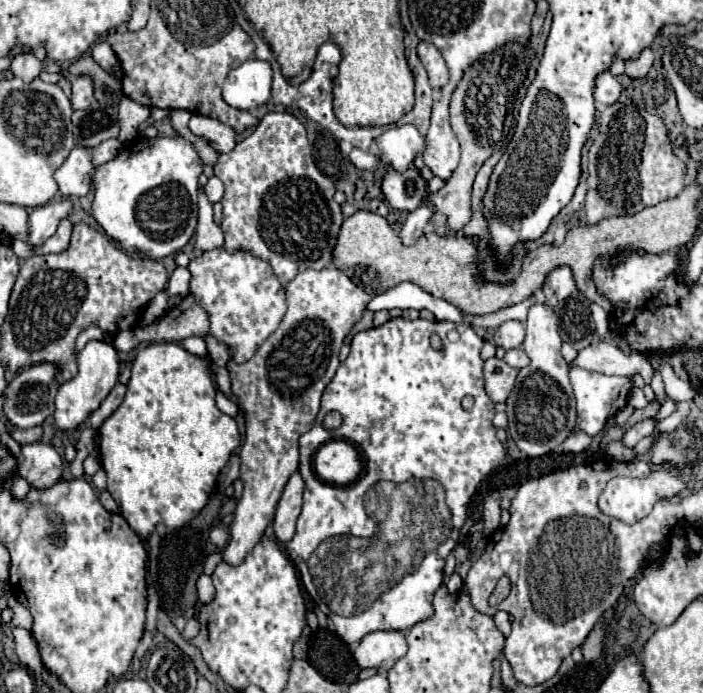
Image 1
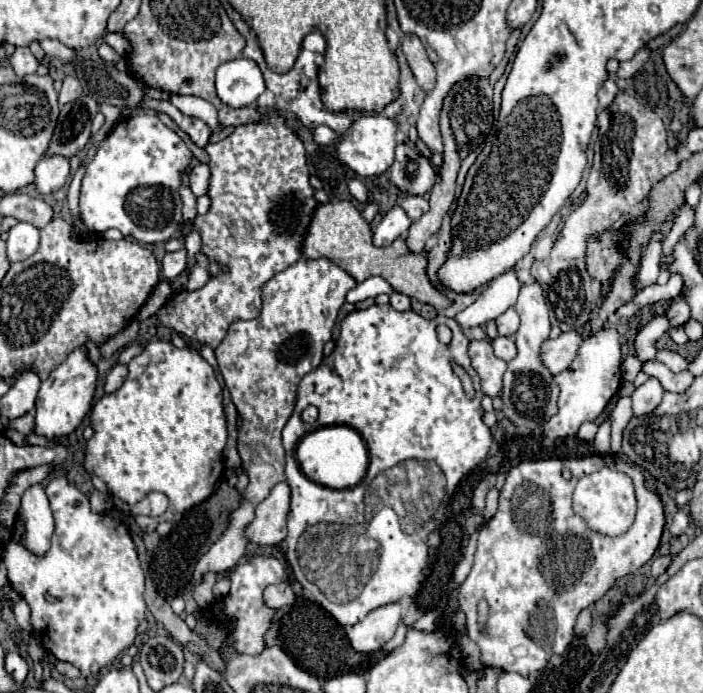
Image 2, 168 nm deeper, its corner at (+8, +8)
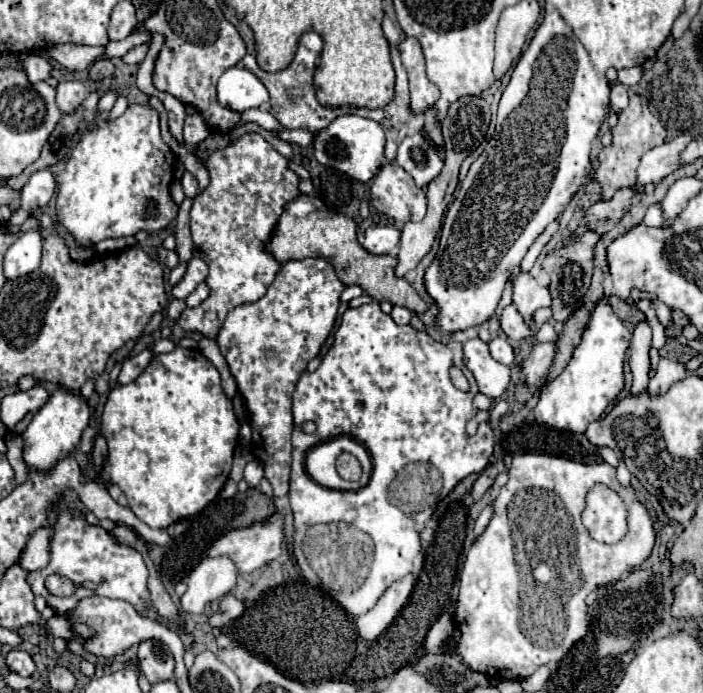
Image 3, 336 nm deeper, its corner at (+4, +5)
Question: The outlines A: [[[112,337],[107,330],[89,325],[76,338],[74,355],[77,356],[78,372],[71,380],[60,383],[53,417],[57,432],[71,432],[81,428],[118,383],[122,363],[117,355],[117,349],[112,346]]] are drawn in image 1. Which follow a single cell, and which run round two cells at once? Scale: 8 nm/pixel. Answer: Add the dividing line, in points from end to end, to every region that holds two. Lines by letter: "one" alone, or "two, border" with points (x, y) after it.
A: two, border (110, 342), (104, 339), (91, 339), (77, 355)

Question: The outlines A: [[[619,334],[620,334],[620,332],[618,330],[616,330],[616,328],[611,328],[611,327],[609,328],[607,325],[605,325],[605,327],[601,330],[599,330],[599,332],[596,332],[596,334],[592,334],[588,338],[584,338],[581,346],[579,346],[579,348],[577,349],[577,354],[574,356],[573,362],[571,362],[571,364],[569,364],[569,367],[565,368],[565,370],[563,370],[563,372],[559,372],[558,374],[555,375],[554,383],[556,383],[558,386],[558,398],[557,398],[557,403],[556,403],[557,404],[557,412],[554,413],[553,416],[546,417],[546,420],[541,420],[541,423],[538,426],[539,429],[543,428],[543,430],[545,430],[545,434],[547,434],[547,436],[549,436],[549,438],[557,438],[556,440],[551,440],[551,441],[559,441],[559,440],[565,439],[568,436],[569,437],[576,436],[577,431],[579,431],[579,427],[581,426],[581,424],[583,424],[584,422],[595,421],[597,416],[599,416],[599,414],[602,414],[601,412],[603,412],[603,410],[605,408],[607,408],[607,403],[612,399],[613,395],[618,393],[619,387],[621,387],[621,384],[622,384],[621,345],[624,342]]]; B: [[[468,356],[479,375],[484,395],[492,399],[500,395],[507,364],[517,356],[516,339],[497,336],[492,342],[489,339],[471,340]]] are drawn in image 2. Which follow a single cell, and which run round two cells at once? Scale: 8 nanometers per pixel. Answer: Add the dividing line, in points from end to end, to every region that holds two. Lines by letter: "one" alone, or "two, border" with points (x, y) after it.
A: one
B: two, border (491, 342), (493, 352), (507, 362)

